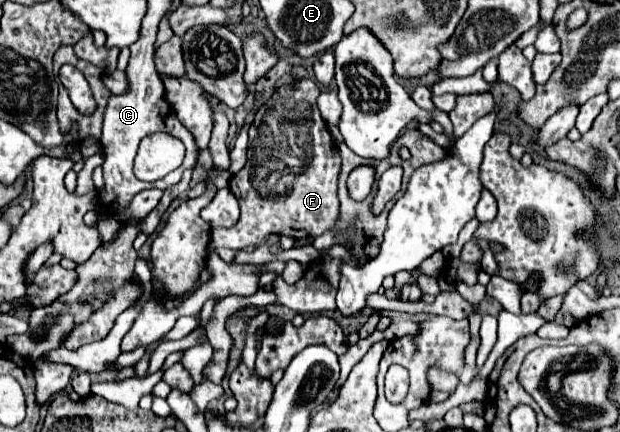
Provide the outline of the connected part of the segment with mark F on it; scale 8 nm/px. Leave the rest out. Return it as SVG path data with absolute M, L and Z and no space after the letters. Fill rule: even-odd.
M301 79L291 87L279 87L275 91L275 97L271 97L269 105L271 109L265 111L265 105L257 111L255 123L249 129L249 147L247 147L247 163L245 167L231 177L229 189L235 193L241 205L241 217L235 227L229 229L211 229L211 247L227 247L227 249L243 249L243 247L257 247L261 241L265 241L267 235L289 235L295 241L307 239L307 237L319 237L327 229L335 225L335 219L339 217L339 199L337 199L337 181L341 173L341 159L335 149L333 137L327 129L327 123L323 121L319 109L317 109L317 97L321 89L311 79ZM273 107L279 107L283 111L281 117L273 117Z

